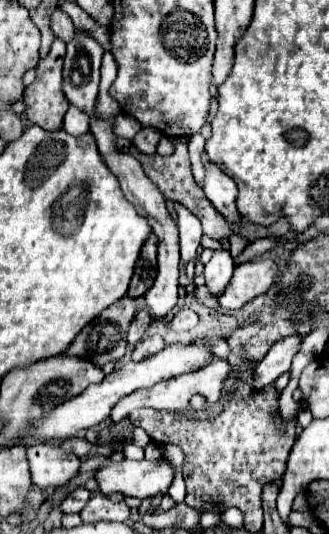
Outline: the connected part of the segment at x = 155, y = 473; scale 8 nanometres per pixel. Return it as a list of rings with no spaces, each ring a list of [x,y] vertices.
[[[168,458],[158,460],[122,460],[110,462],[96,472],[96,480],[102,494],[120,492],[124,496],[154,498],[158,494],[168,494],[174,480],[174,464]]]

